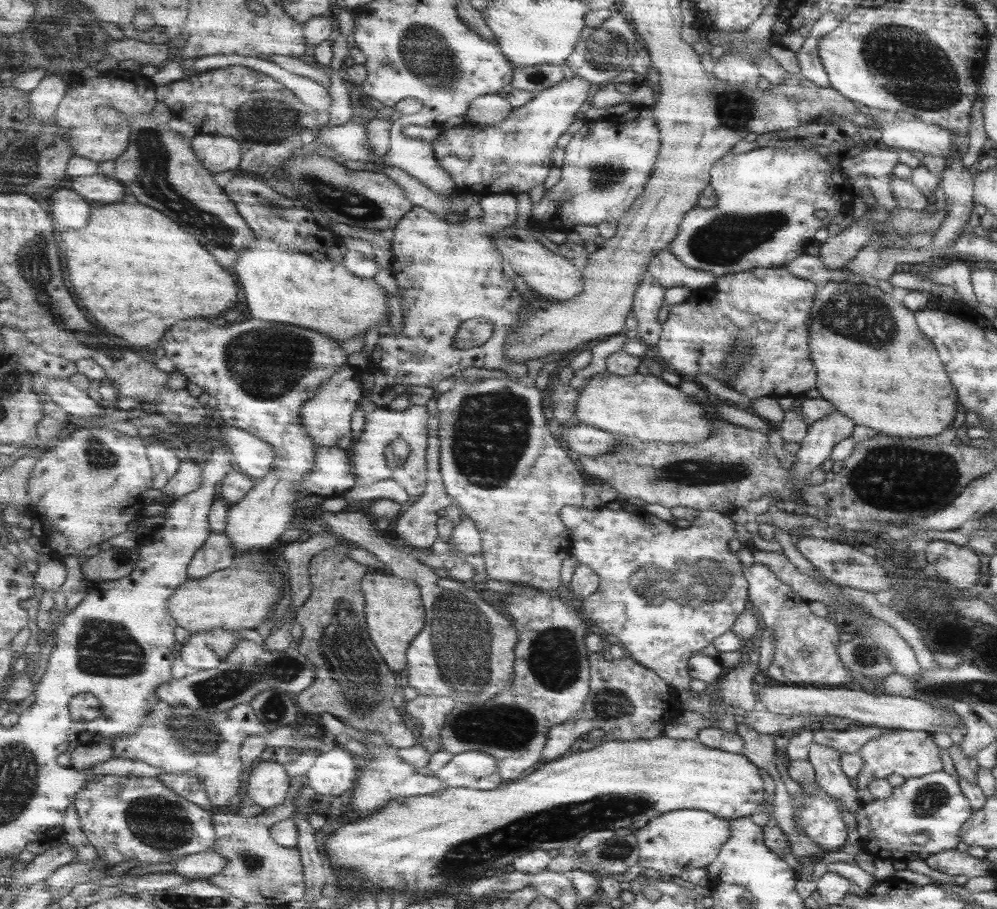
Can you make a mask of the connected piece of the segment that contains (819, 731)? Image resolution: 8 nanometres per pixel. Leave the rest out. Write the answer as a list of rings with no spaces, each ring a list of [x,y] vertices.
[[[819,726],[813,730],[813,742],[827,744],[835,748],[839,754],[853,754],[853,752],[859,752],[863,744],[867,744],[873,738],[879,738],[881,734],[883,730],[879,726],[859,726],[853,730],[847,728],[843,732]]]

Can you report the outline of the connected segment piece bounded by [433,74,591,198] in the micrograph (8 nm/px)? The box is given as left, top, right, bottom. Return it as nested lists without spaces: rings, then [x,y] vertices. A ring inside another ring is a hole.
[[[577,74],[563,80],[559,86],[543,90],[525,104],[517,108],[507,122],[497,126],[481,126],[473,122],[463,122],[463,126],[449,132],[441,132],[433,140],[433,152],[439,164],[453,176],[457,190],[477,198],[489,196],[517,196],[529,194],[535,186],[543,186],[551,172],[551,154],[557,148],[557,140],[567,134],[569,126],[575,124],[583,102],[591,94],[591,82],[579,78]]]

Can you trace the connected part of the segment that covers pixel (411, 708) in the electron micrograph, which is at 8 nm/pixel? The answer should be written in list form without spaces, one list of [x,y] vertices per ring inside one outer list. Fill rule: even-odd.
[[[421,694],[415,700],[407,702],[407,716],[411,722],[419,720],[421,722],[421,734],[425,738],[437,740],[441,750],[443,750],[443,738],[441,732],[445,728],[445,722],[449,714],[457,708],[457,700],[449,696],[431,696],[431,694]]]

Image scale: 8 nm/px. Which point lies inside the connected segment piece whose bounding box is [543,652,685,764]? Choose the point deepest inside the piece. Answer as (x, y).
(629, 702)

